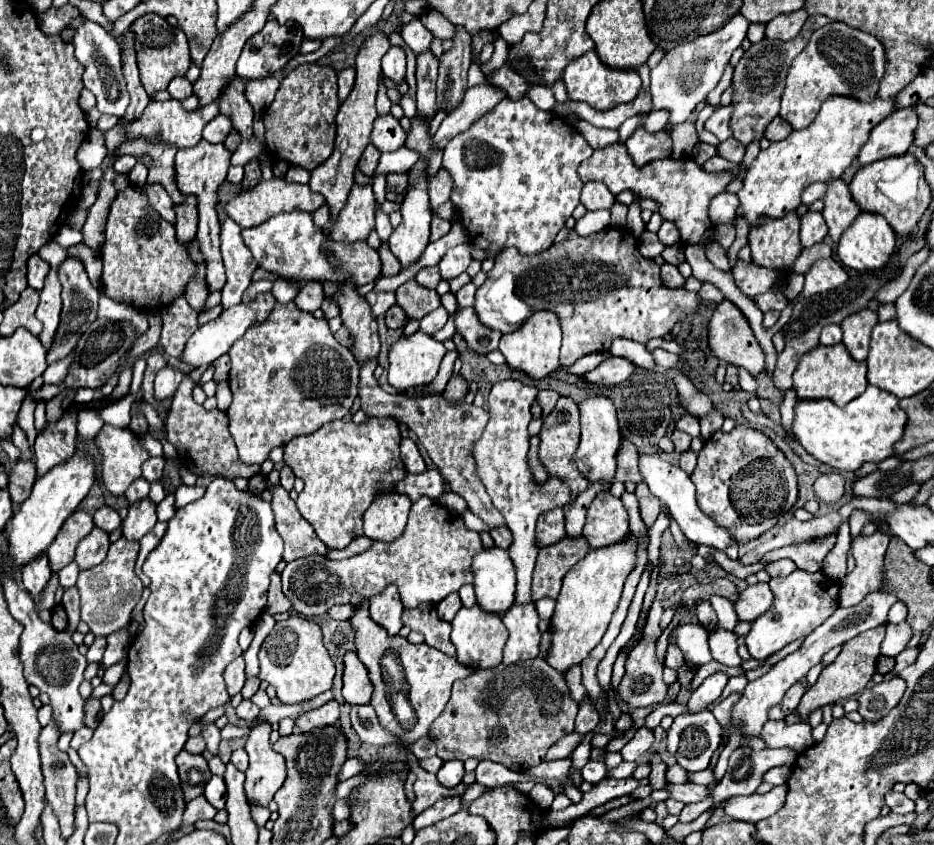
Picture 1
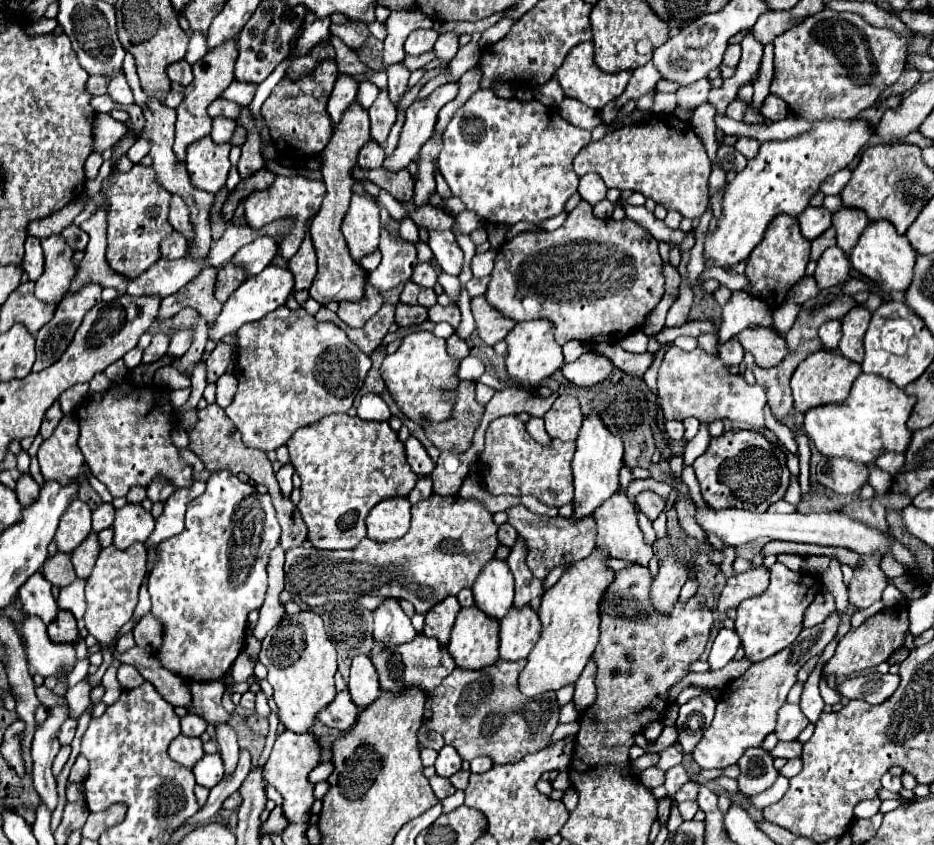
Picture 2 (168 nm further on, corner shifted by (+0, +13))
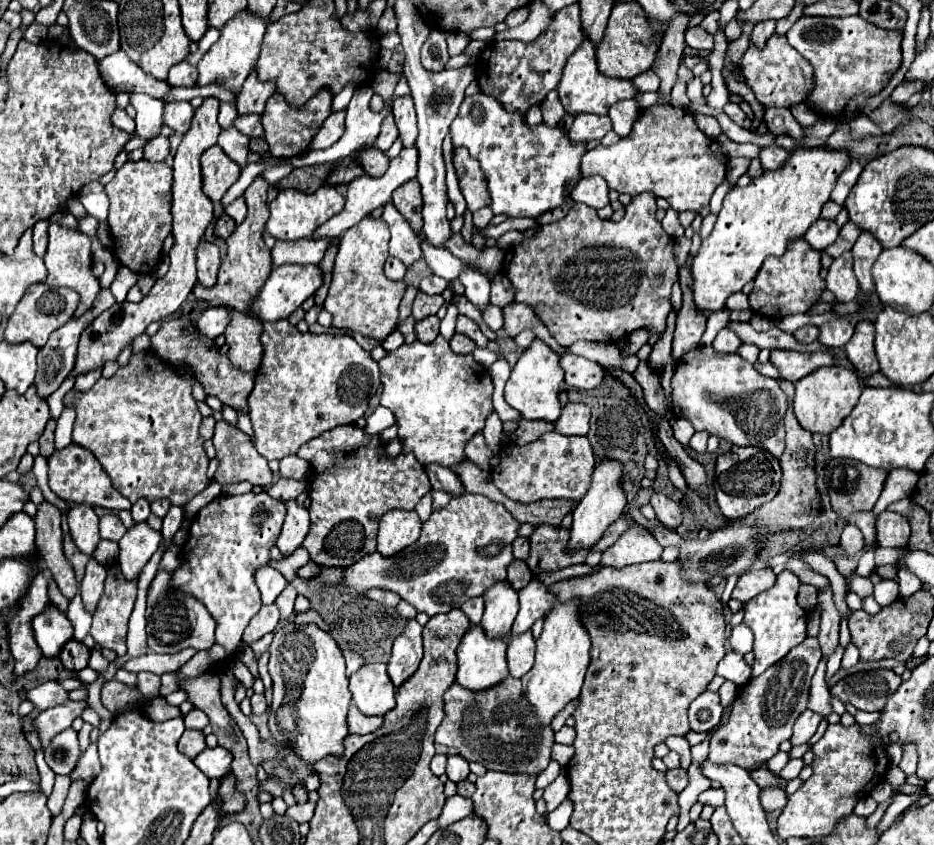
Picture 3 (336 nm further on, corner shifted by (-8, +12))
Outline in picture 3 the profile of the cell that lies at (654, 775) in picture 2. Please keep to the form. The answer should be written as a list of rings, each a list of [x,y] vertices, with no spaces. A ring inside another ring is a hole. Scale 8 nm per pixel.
[[[672,769],[666,773],[666,781],[668,781],[670,789],[680,793],[688,785],[688,773],[686,773],[686,769]]]

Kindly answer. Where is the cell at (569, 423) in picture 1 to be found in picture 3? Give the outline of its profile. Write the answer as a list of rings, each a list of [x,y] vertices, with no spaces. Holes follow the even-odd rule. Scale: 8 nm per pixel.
[[[568,403],[556,421],[554,431],[562,435],[586,435],[590,421],[590,409],[582,403]]]

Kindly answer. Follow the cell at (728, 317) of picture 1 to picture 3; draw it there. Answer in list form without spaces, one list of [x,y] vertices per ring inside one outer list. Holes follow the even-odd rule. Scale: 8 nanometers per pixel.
[[[774,349],[770,361],[780,369],[782,377],[796,383],[802,377],[810,375],[820,367],[836,365],[836,357],[830,351],[816,351],[816,353],[798,353],[798,351],[784,351]]]

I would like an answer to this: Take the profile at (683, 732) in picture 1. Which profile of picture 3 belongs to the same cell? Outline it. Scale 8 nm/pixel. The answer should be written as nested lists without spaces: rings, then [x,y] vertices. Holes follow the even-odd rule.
[[[704,691],[700,693],[688,709],[690,715],[690,727],[692,731],[710,731],[720,723],[722,715],[722,705],[720,705],[720,695]]]

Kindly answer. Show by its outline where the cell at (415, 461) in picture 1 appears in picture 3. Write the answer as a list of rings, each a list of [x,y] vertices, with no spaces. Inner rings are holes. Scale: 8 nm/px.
[[[432,463],[432,467],[426,467],[426,473],[430,477],[432,489],[448,491],[452,497],[462,497],[466,493],[460,479],[456,479],[456,475],[448,467],[440,467]]]

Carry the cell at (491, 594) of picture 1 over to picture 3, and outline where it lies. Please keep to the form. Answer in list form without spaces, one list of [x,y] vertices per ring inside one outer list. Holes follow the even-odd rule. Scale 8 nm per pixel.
[[[508,581],[496,583],[496,587],[490,587],[484,593],[484,603],[486,609],[480,625],[490,639],[502,639],[508,635],[518,615],[518,593]]]

